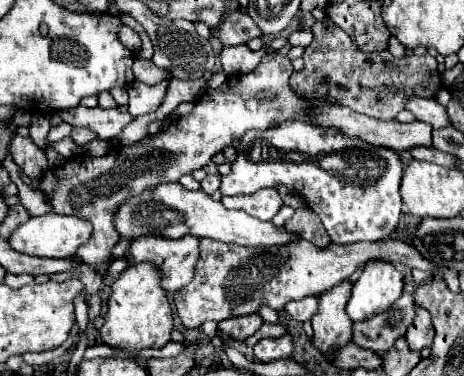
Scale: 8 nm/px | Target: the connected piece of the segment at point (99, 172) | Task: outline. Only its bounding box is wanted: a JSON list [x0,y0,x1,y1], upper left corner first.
[41,49,315,277]

